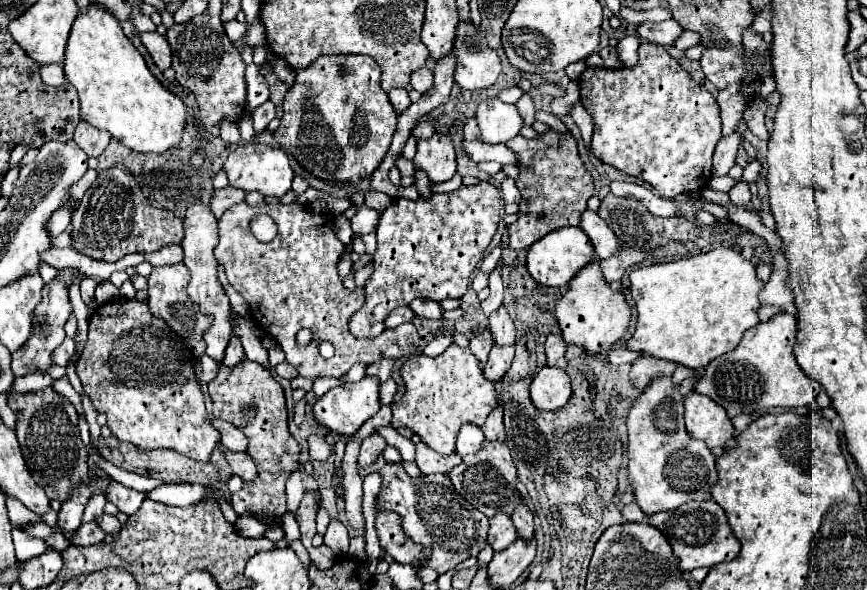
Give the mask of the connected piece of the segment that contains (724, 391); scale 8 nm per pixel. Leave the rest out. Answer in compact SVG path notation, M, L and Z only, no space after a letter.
M779 313L765 323L759 323L745 331L741 343L735 351L717 357L705 367L703 377L695 385L695 391L709 395L719 403L727 415L733 419L739 413L767 413L775 407L795 409L807 407L815 401L821 385L809 379L799 367L793 355L793 345L797 343L797 317L789 313Z

